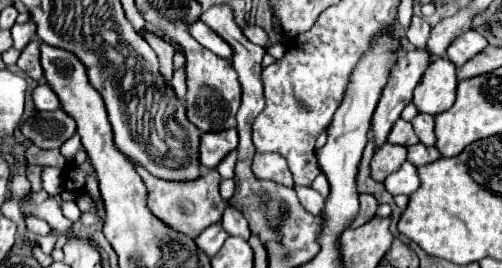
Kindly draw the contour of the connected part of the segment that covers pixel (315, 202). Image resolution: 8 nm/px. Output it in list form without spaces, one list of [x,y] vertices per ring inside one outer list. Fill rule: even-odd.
[[[295,186],[301,205],[311,214],[322,215],[325,199],[310,186]]]

